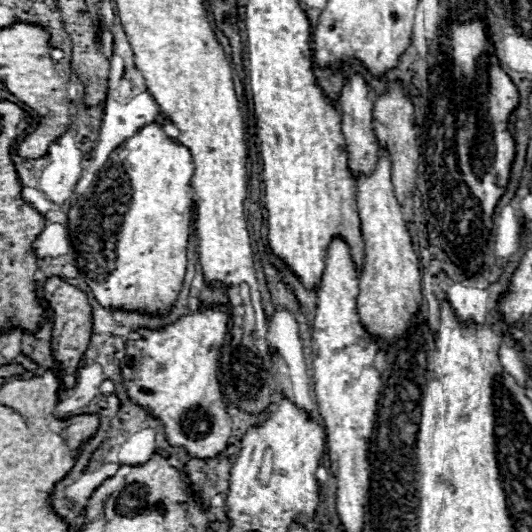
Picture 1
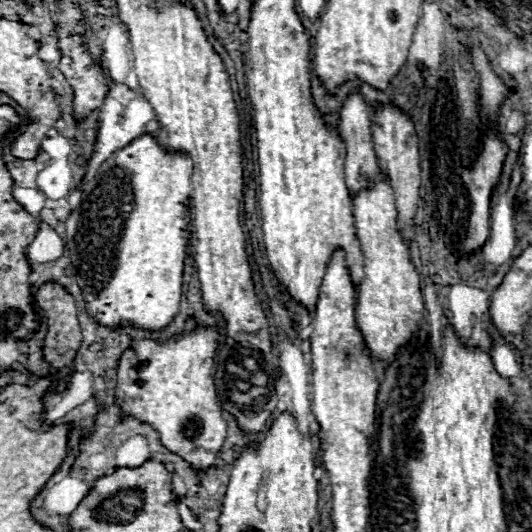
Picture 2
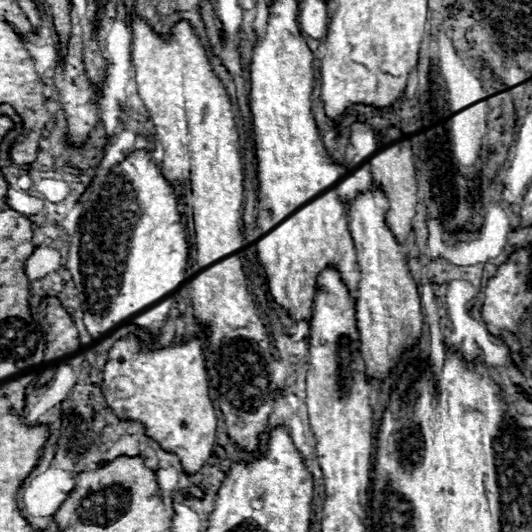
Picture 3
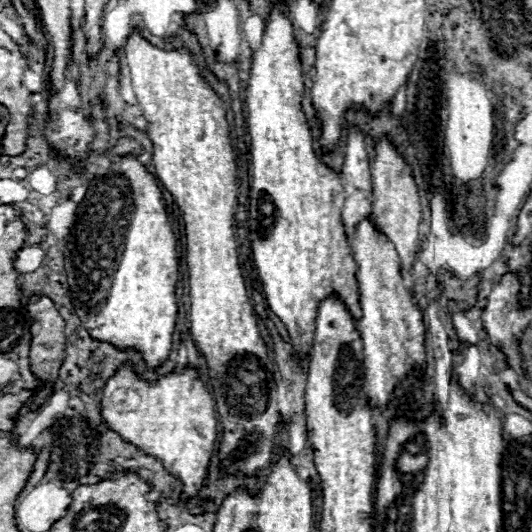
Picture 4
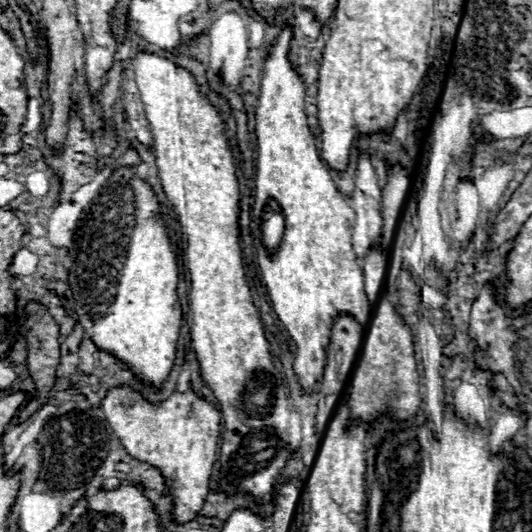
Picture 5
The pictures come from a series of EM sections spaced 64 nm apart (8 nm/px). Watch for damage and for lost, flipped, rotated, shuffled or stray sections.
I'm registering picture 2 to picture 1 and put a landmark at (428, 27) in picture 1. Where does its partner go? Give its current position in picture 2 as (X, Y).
(428, 27)

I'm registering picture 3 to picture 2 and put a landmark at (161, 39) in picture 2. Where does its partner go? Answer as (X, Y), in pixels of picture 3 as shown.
(163, 44)

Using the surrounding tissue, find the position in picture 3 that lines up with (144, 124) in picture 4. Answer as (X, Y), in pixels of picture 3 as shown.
(147, 130)

